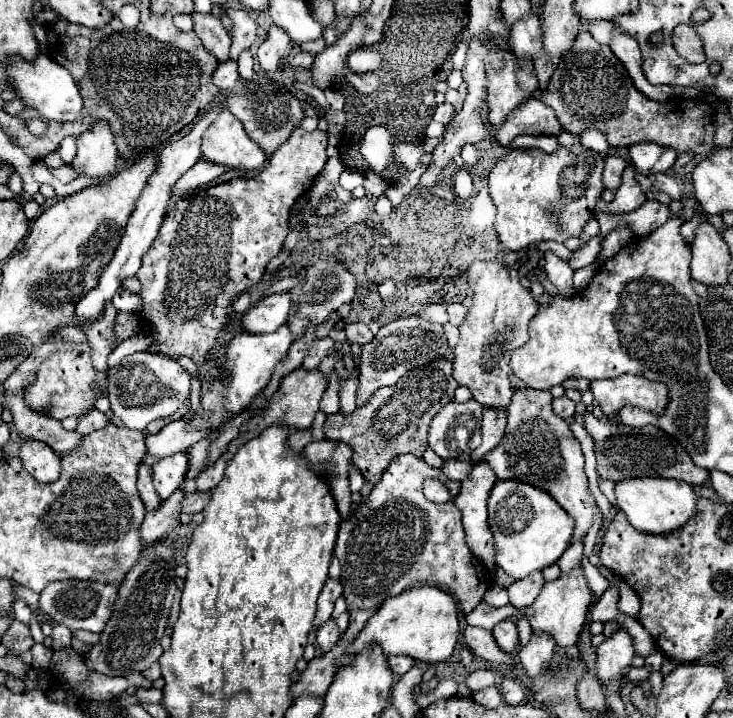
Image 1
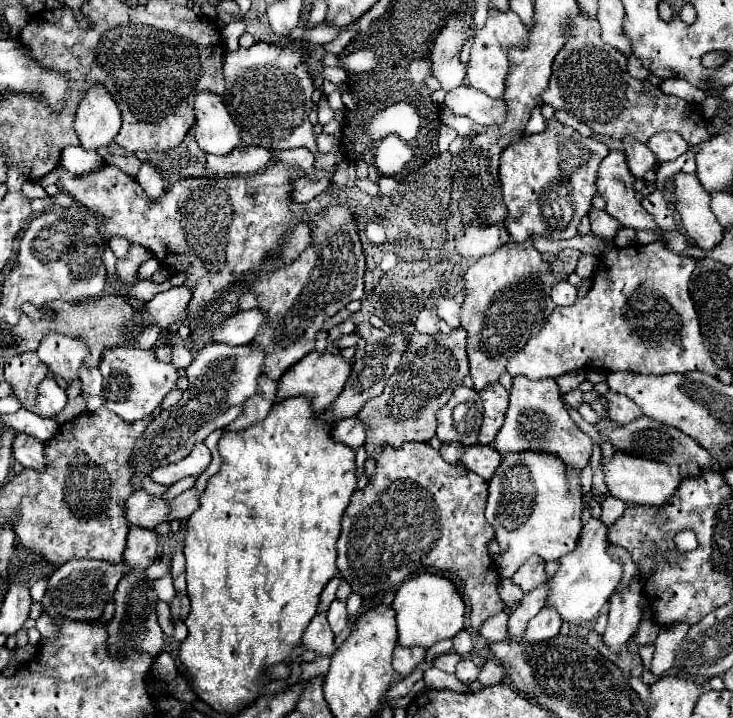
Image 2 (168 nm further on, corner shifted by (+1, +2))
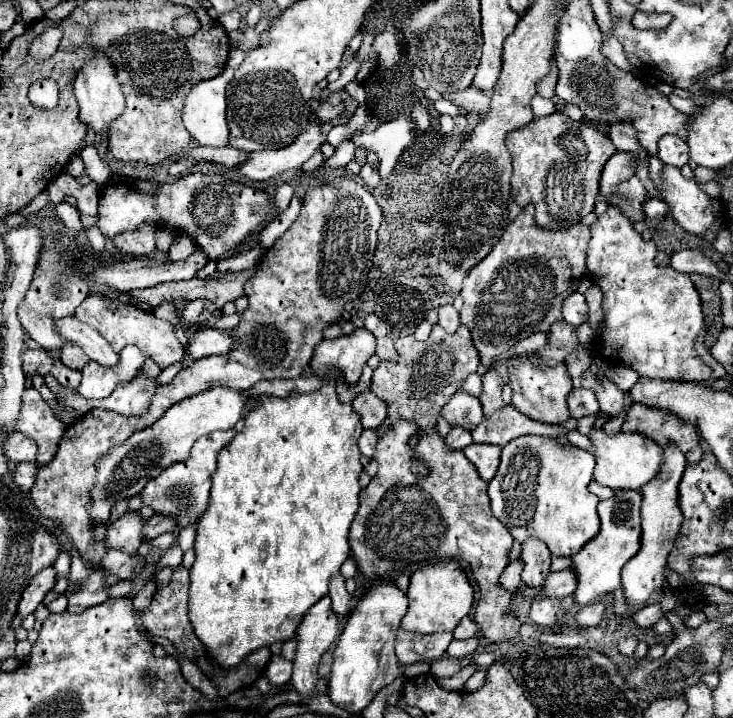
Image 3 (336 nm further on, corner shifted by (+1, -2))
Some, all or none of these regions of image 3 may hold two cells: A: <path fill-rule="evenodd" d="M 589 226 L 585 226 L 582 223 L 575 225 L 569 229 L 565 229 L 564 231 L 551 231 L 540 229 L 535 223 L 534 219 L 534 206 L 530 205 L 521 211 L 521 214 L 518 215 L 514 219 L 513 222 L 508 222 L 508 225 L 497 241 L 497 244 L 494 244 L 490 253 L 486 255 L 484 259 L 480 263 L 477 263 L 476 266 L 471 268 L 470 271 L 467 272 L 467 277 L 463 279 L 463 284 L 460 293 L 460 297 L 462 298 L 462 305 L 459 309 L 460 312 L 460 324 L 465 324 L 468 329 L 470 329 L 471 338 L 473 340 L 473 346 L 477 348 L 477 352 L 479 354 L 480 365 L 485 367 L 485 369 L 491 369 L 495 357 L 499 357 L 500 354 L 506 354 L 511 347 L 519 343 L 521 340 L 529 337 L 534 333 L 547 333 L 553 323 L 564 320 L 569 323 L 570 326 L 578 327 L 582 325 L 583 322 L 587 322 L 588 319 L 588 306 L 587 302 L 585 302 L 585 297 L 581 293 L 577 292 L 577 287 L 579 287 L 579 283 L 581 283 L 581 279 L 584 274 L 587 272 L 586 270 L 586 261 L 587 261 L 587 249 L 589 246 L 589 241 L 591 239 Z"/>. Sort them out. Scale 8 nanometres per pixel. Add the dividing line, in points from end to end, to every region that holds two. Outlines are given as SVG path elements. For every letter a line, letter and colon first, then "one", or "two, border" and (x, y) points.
A: two, border (576, 292), (569, 294), (561, 304), (562, 319)

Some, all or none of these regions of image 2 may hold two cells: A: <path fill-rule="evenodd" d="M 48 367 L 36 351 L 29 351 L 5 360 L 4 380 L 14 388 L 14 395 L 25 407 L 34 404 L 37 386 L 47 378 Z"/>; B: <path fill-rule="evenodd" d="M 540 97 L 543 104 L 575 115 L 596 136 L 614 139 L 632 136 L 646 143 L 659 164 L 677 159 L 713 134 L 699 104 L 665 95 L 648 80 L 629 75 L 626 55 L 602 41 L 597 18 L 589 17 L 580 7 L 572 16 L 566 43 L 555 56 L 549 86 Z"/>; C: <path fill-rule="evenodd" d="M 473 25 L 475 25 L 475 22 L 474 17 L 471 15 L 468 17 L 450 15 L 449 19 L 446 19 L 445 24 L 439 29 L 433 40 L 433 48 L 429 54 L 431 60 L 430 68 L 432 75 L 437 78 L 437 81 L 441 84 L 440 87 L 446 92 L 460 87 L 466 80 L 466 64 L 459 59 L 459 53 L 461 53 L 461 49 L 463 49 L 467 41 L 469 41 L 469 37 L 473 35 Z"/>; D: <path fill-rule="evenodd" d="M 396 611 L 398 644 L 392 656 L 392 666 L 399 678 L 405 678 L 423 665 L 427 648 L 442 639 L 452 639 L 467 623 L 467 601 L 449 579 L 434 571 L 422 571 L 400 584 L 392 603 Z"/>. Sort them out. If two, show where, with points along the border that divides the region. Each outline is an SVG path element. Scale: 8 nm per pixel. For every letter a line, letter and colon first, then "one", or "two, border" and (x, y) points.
A: one
B: two, border (647, 143), (647, 140), (656, 132), (672, 130), (691, 148)
C: one
D: two, border (397, 644), (403, 646), (419, 645), (426, 648)

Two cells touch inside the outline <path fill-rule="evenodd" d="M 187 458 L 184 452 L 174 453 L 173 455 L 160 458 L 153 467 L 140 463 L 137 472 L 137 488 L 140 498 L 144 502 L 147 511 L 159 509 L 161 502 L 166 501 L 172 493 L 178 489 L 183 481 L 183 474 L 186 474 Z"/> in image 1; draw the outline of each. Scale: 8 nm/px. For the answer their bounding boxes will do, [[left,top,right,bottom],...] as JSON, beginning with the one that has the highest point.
[[152,452,187,502],[137,463,161,511]]

